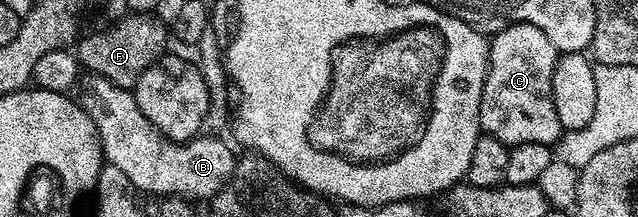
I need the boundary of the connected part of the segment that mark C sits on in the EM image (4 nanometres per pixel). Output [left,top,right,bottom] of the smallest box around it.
[479,22,564,148]

